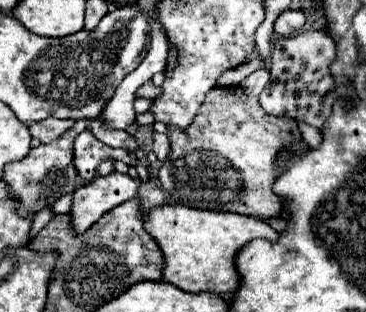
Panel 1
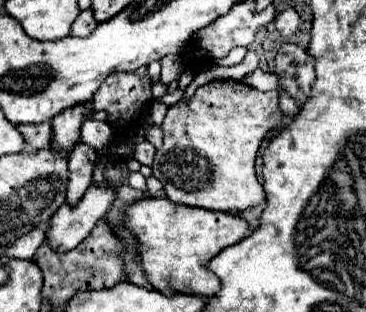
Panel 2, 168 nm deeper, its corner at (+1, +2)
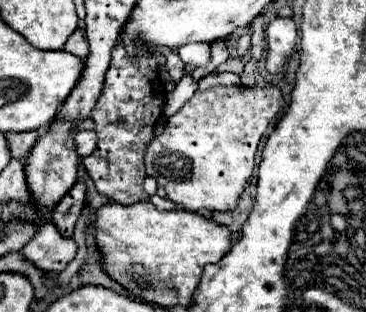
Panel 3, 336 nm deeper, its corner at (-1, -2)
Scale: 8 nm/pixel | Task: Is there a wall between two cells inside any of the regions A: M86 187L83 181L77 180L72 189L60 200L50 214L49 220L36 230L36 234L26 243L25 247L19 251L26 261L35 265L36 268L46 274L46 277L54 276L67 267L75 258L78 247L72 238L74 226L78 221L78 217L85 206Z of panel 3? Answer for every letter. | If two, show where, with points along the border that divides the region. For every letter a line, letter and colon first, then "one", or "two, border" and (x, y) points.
A: two, border (48, 220), (61, 236), (71, 238)

